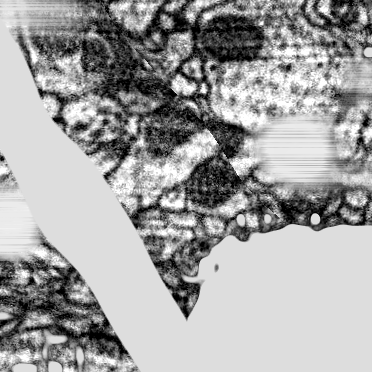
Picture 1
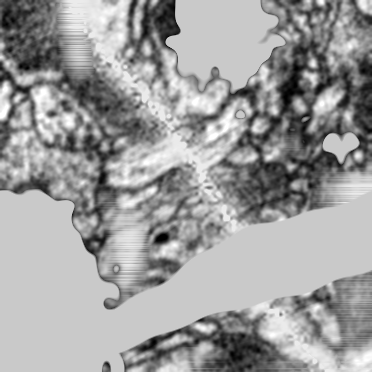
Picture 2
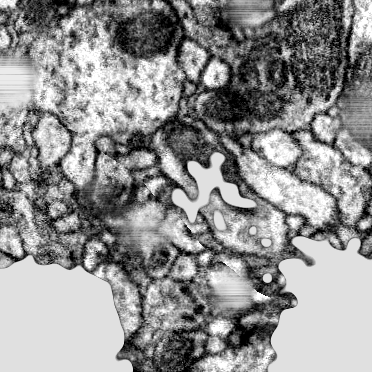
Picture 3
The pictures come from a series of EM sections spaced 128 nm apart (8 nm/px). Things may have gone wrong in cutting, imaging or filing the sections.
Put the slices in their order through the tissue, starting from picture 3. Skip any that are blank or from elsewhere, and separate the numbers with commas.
3, 1, 2

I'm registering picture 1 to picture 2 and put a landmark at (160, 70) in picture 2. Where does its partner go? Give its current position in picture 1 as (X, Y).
(200, 75)

